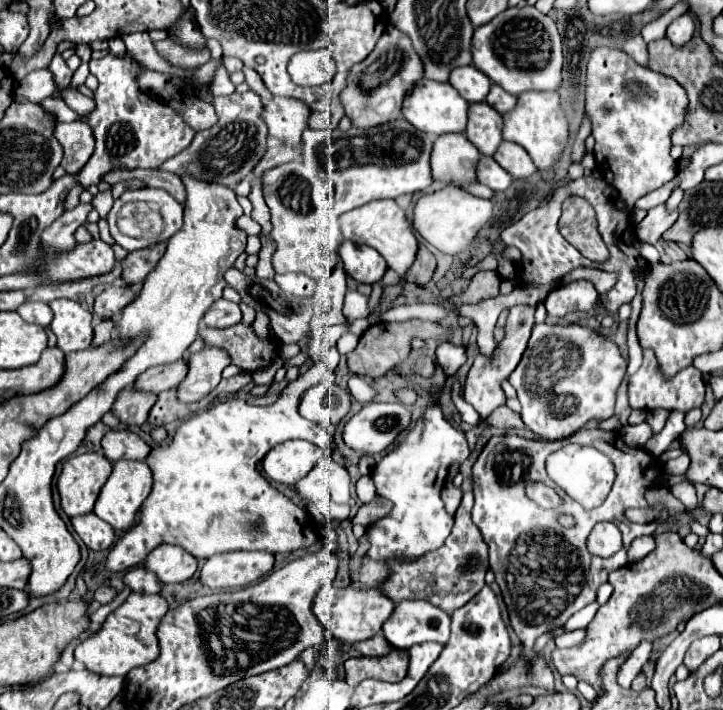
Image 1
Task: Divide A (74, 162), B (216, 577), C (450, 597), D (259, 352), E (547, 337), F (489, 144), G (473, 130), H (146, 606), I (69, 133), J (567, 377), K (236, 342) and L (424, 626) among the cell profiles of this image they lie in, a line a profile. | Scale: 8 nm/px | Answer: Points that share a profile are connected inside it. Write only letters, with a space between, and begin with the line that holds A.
A I
B
C
D K
E J
F G
H
L

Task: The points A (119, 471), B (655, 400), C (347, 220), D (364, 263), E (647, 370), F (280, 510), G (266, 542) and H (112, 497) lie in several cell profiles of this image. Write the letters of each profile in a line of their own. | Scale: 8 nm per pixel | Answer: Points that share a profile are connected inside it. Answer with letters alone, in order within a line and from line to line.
A H
B E
C
D
F G

